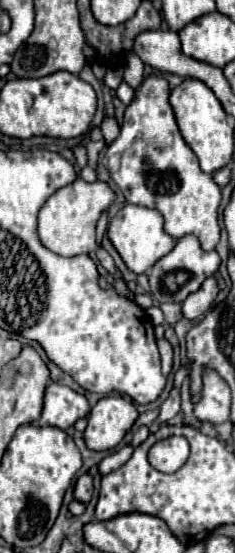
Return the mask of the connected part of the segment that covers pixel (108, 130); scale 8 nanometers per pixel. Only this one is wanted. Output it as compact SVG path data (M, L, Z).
M105 118L101 124L101 132L103 132L103 140L105 144L111 144L117 136L119 136L119 124L115 118Z

